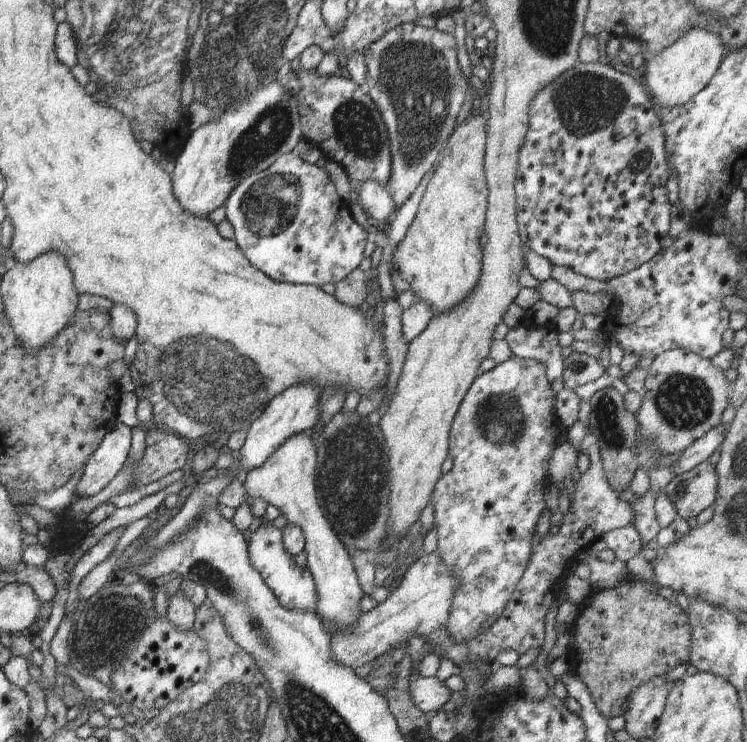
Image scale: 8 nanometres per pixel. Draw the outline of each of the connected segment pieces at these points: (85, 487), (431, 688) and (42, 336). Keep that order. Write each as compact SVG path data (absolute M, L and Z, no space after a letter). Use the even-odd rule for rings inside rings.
M117 422L102 439L97 449L85 464L84 471L76 486L77 492L71 498L88 498L106 488L108 483L125 465L131 449L131 428Z
M419 677L409 683L409 691L415 705L425 714L440 710L453 698L452 691L437 677Z
M48 251L27 263L18 263L1 276L1 294L5 313L8 315L9 323L15 335L21 340L23 350L38 350L47 345L51 338L69 324L71 316L78 309L79 294L73 283L72 270L69 269L66 257L56 251Z

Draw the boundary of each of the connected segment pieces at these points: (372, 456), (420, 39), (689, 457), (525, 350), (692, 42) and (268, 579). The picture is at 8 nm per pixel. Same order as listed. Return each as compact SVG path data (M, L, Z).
M356 410L352 412L337 412L323 428L327 436L323 441L317 441L317 465L315 474L316 498L322 514L328 519L336 536L347 548L351 556L356 550L381 550L383 541L387 538L387 522L389 519L389 481L387 444L379 425L373 425L367 417L362 417Z
M404 23L386 31L364 54L367 66L365 91L380 111L387 128L391 152L391 176L386 188L396 206L392 218L399 208L414 194L420 180L430 172L438 154L449 140L458 114L462 110L468 83L460 71L453 33L444 33L415 23Z
M721 426L709 430L702 438L693 442L672 465L675 475L692 470L697 464L707 461L709 456L719 448L724 440L726 432Z
M524 316L519 326L511 329L504 339L514 357L532 359L545 364L545 375L555 394L565 388L563 381L565 358L558 343L559 334L553 322L538 326L532 319Z
M704 27L690 29L659 53L647 51L643 54L646 65L646 84L650 86L660 106L685 105L692 96L708 86L720 68L725 53L726 48L716 33Z
M264 523L250 534L247 551L251 565L259 572L268 588L276 595L276 600L291 611L312 611L317 613L317 590L307 566L300 567L292 555L285 551L283 531L272 523Z

